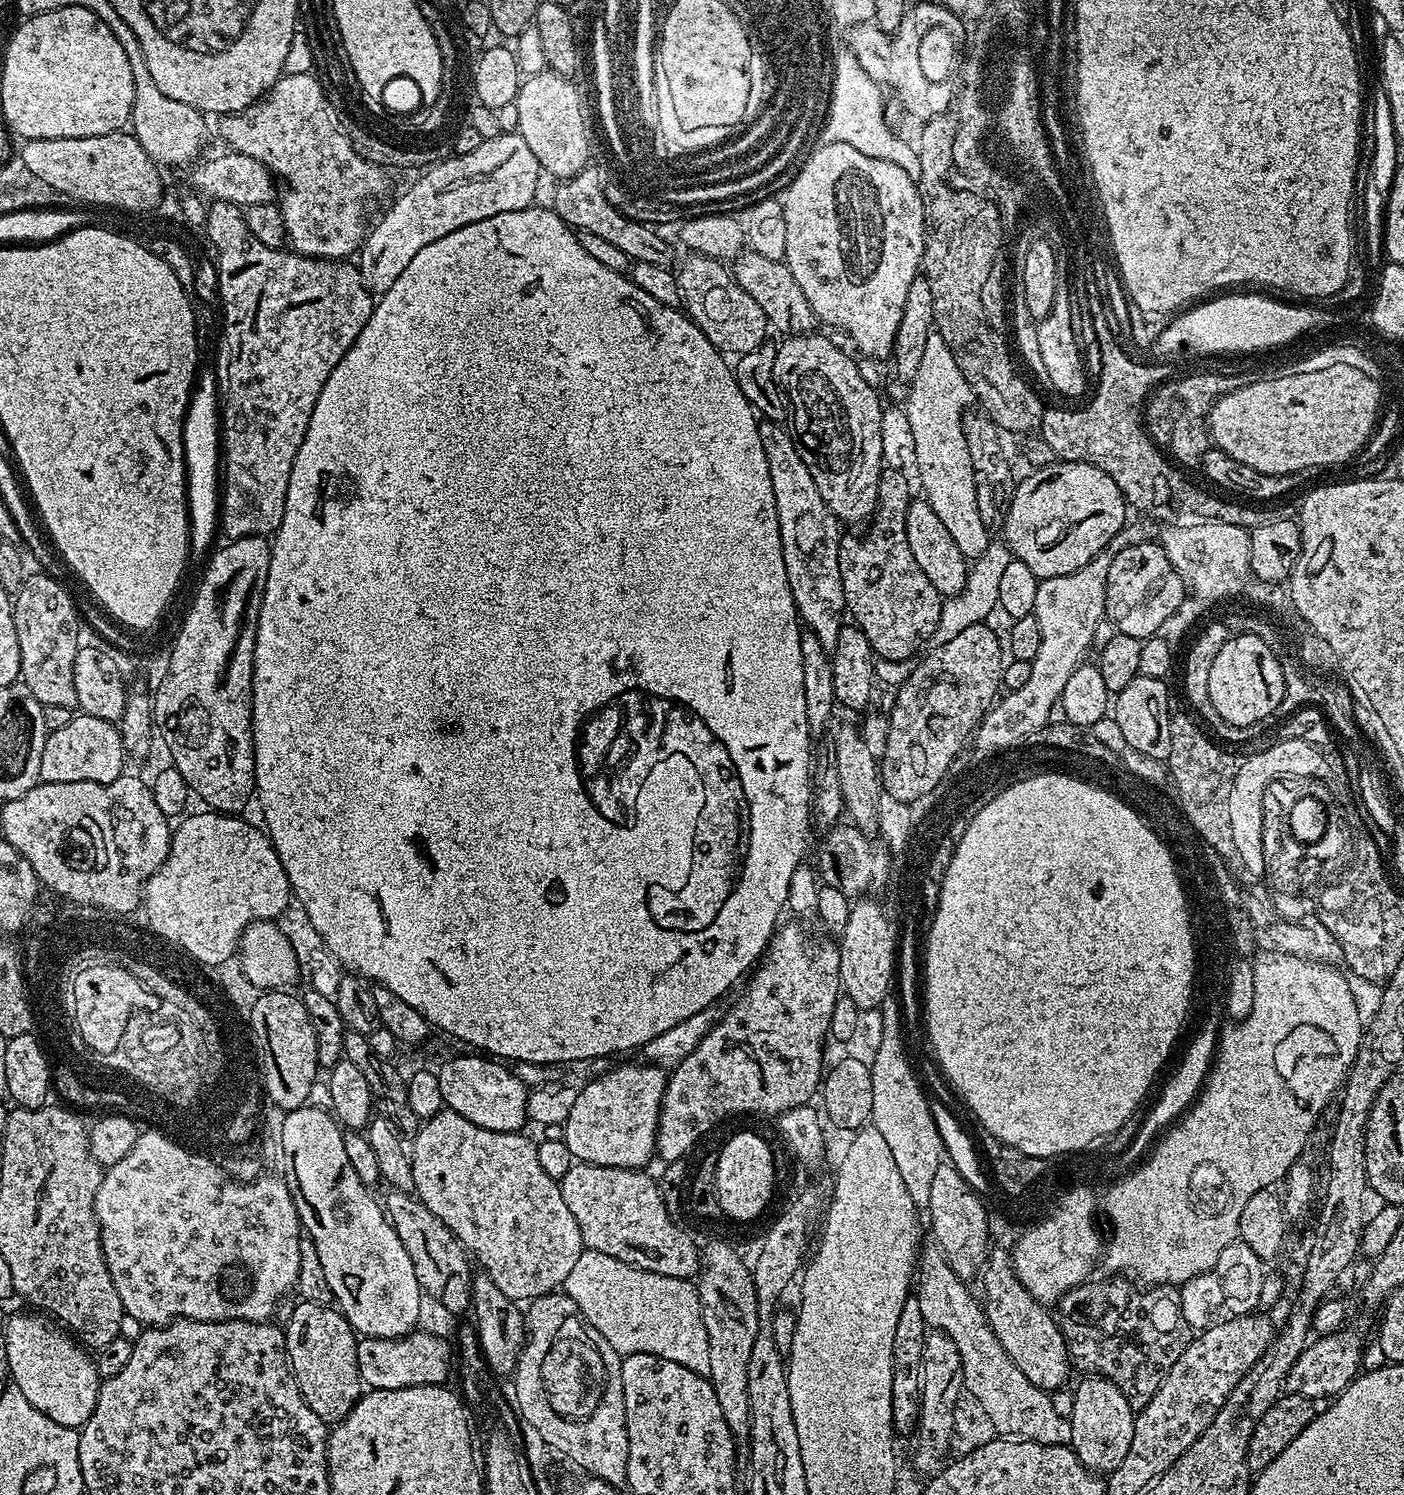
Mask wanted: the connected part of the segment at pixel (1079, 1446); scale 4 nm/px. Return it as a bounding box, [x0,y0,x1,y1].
[1070,1374,1136,1474]

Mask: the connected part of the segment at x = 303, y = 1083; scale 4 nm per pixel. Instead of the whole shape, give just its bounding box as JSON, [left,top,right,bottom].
[250,990,320,1110]

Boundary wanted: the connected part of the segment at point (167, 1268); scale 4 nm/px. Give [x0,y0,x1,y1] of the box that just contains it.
[94,1131,302,1326]

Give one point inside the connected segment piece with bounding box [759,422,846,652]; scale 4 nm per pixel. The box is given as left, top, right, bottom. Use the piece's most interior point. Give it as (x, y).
(810, 532)

